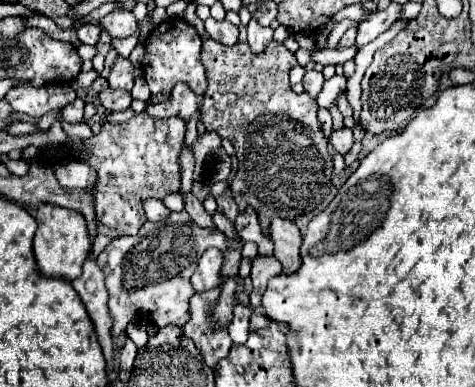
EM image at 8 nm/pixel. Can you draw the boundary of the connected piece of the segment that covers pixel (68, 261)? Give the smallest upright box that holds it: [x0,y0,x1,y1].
[33,204,91,282]

